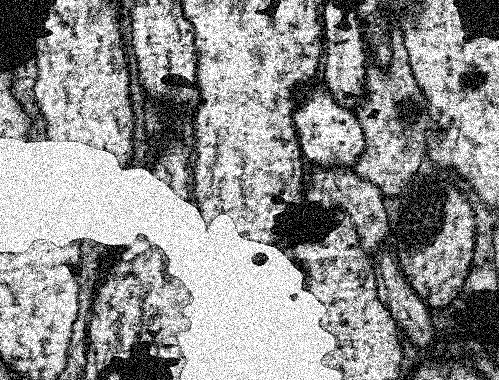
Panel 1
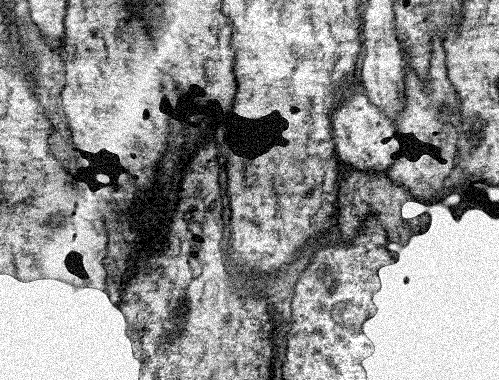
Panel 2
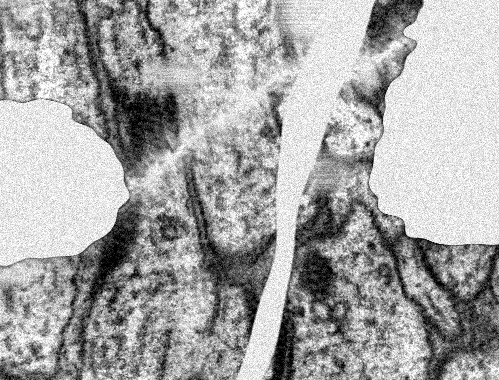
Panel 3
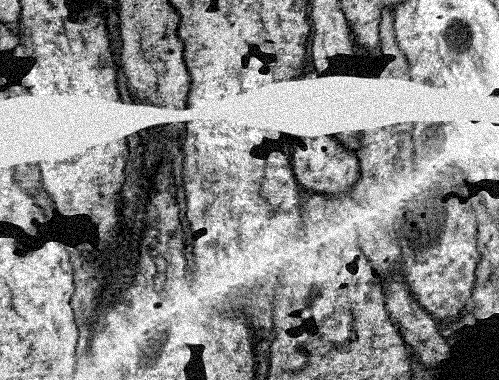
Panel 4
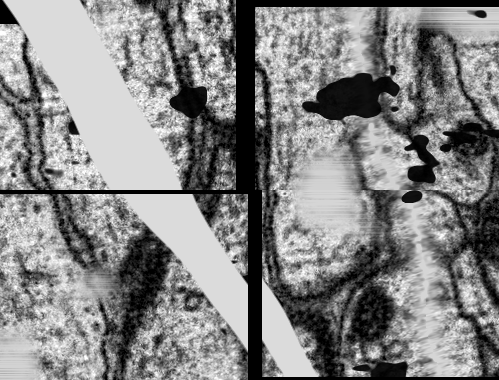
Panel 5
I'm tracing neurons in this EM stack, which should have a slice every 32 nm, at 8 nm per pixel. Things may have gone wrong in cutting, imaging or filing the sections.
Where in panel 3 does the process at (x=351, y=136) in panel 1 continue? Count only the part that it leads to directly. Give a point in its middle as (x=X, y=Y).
(x=353, y=132)

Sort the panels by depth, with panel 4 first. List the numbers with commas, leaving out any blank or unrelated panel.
4, 2, 1, 3, 5

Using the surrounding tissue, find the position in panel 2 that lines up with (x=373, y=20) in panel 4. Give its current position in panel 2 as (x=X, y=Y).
(x=426, y=53)

